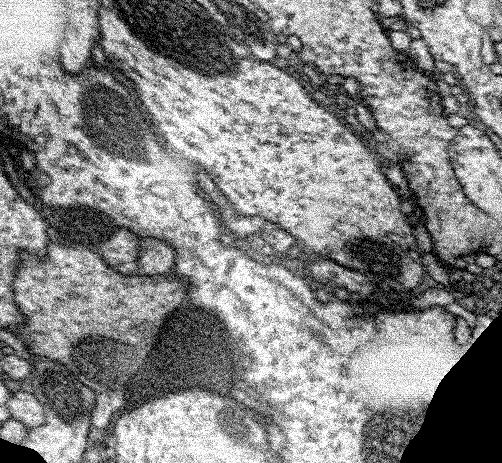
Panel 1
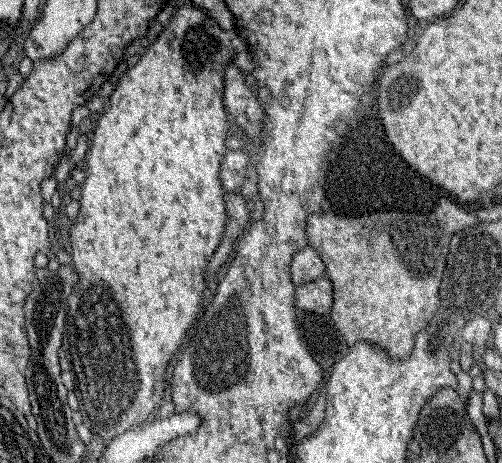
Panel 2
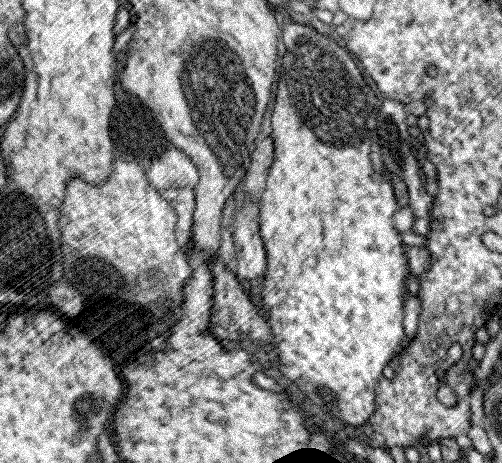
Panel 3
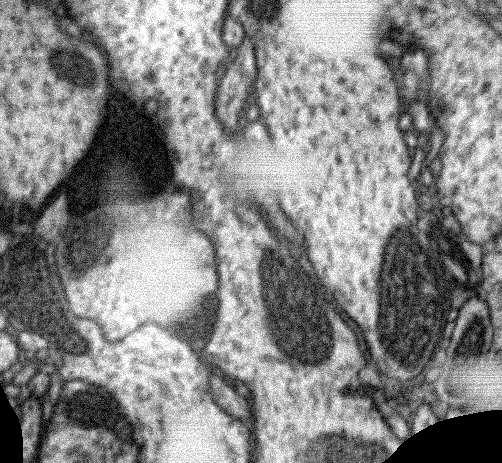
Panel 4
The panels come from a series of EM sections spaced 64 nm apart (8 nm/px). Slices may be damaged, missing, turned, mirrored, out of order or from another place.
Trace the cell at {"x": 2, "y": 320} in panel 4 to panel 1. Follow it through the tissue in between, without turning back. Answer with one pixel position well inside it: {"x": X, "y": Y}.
{"x": 23, "y": 407}

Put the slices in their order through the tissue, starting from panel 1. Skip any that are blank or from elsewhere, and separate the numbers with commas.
1, 2, 4, 3

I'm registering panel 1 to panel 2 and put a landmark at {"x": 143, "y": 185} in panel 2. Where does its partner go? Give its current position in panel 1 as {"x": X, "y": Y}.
{"x": 300, "y": 159}

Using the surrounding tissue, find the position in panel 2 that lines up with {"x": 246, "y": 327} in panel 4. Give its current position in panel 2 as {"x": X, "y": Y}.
{"x": 276, "y": 350}

